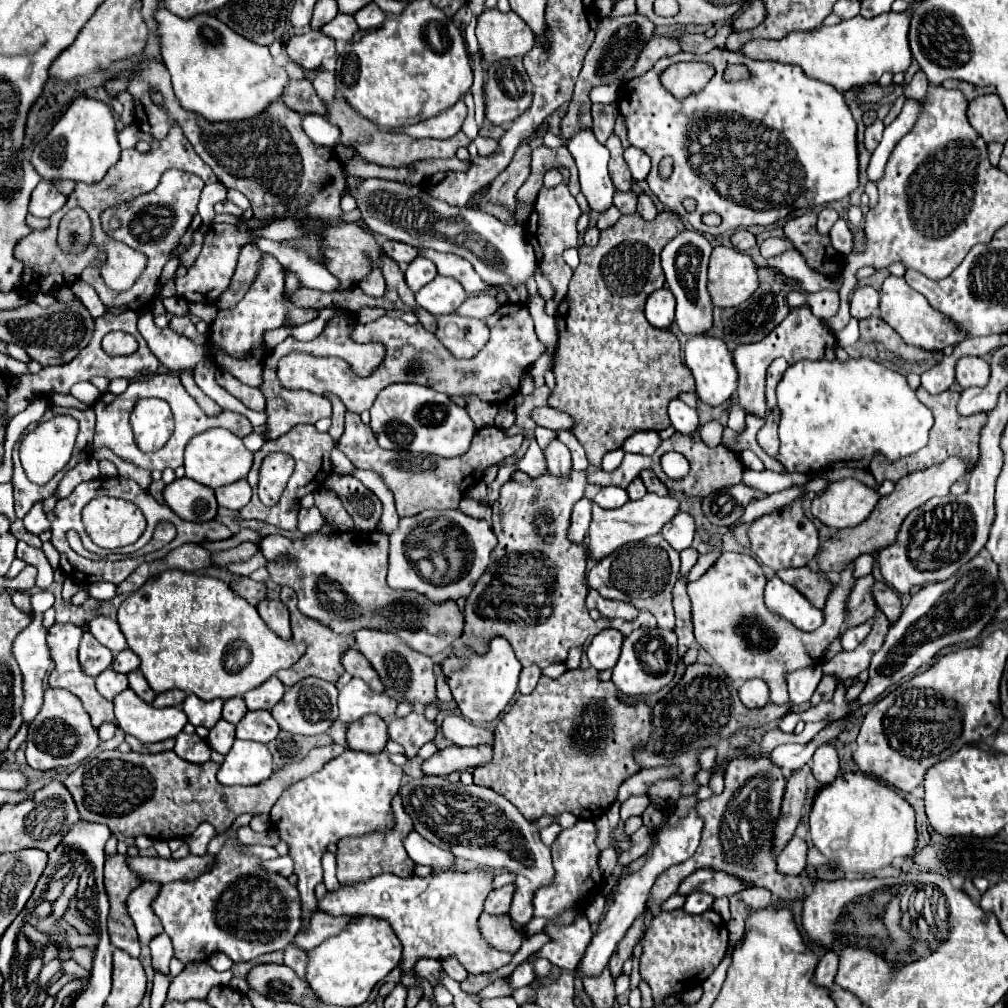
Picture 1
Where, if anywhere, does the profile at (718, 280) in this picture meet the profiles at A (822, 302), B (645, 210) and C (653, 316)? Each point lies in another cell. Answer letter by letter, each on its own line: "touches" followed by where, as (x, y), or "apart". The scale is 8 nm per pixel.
A: apart
B: apart
C: apart

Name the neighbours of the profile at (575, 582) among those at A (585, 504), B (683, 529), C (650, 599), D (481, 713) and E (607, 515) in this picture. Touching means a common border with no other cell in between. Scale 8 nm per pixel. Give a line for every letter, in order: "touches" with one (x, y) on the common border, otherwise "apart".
A: touches (569, 525)
B: apart
C: touches (652, 615)
D: touches (487, 643)
E: touches (586, 550)

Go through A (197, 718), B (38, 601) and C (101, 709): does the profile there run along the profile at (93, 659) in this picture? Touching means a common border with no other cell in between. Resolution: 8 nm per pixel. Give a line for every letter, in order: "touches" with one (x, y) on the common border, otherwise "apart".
A: apart
B: apart
C: touches (78, 659)

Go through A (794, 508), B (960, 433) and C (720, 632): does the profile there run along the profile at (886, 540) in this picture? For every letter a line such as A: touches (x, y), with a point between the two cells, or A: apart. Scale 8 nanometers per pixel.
A: touches (817, 551)
B: touches (936, 464)
C: touches (845, 567)

